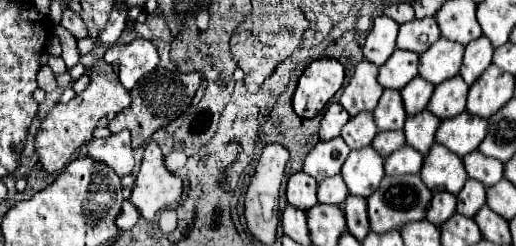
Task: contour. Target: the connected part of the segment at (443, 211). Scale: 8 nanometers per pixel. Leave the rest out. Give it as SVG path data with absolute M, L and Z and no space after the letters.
M436 191L434 193L434 199L432 199L432 205L430 205L430 211L426 213L426 219L440 227L442 223L446 223L452 215L456 213L456 195L448 193L448 191Z

